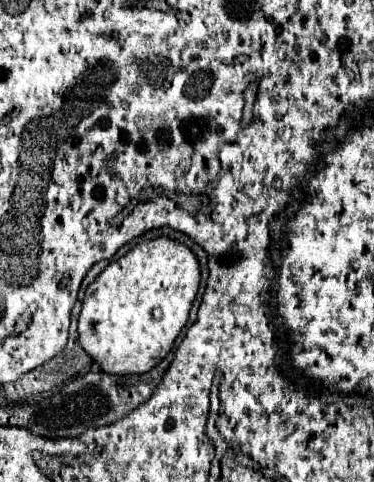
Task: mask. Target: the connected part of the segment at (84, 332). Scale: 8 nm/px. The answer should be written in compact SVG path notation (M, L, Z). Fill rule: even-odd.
M167 236L143 240L119 260L111 262L97 280L87 288L81 316L79 316L79 342L83 350L107 374L145 374L155 368L173 348L175 338L189 320L189 310L199 292L201 266L197 256L181 242Z

